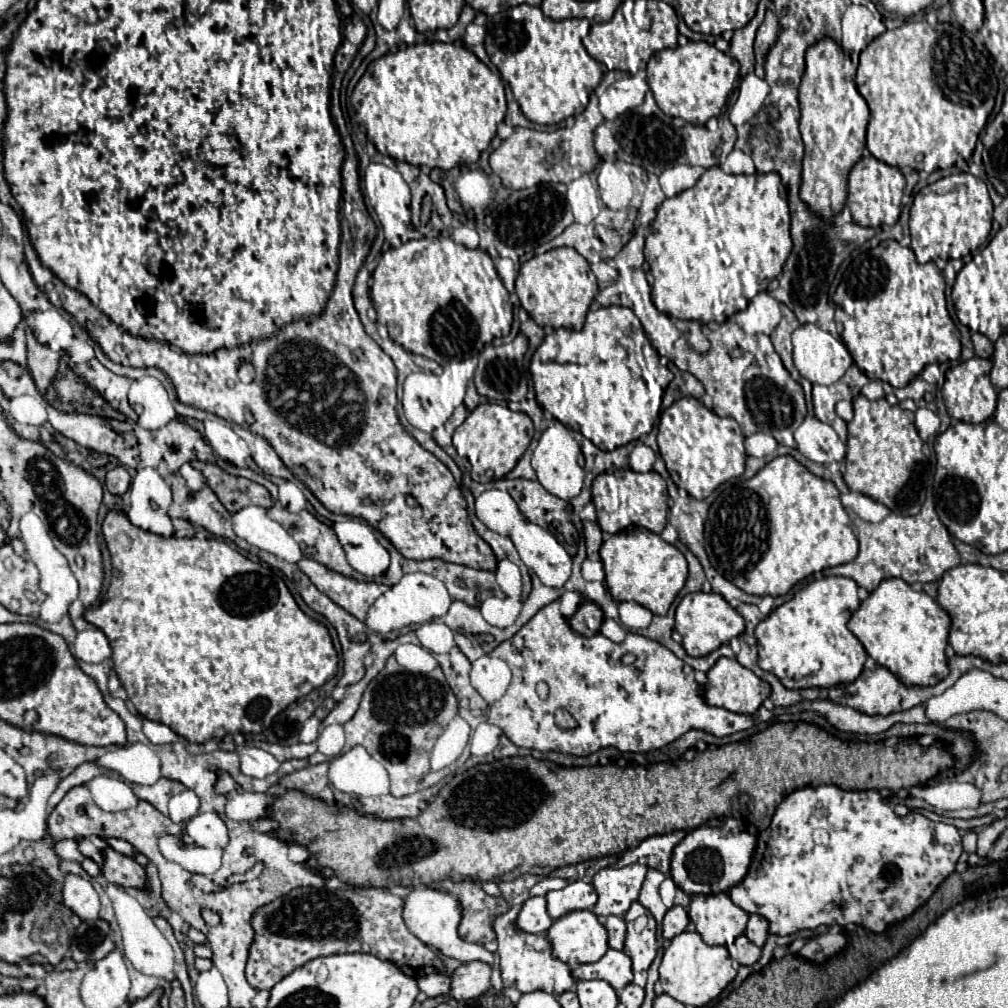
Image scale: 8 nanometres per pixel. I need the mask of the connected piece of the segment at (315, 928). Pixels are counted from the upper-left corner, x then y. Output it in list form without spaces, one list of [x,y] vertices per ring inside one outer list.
[[[295,888],[289,894],[277,898],[275,902],[259,908],[253,916],[253,928],[255,928],[255,940],[249,950],[247,960],[247,982],[255,990],[271,990],[279,980],[289,976],[293,970],[305,966],[307,962],[321,958],[321,956],[333,956],[333,954],[347,954],[347,952],[365,952],[373,954],[381,960],[391,960],[403,974],[419,980],[421,976],[433,974],[433,972],[445,972],[445,964],[439,958],[437,952],[433,952],[427,944],[423,944],[417,936],[409,932],[409,928],[403,922],[403,906],[405,900],[397,894],[391,894],[387,888],[357,888],[349,892],[341,890],[323,890],[323,888]]]

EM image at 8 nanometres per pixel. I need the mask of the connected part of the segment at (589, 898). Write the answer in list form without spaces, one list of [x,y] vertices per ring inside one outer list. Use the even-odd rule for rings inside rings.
[[[583,880],[571,882],[561,890],[553,890],[545,898],[547,898],[547,912],[553,920],[559,920],[575,910],[593,910],[593,906],[597,904],[595,888]]]

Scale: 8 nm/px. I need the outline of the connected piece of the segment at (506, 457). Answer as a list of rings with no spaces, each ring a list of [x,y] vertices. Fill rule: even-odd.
[[[479,404],[465,422],[453,434],[453,446],[457,454],[467,458],[471,464],[471,478],[475,482],[489,482],[495,478],[505,478],[519,458],[525,454],[531,436],[535,434],[533,422],[523,412],[513,412],[499,404]]]

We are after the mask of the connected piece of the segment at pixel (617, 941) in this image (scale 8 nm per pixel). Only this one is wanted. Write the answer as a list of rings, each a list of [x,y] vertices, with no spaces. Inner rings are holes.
[[[607,916],[605,918],[605,928],[609,932],[609,948],[623,950],[625,936],[627,936],[627,924],[623,916]]]

